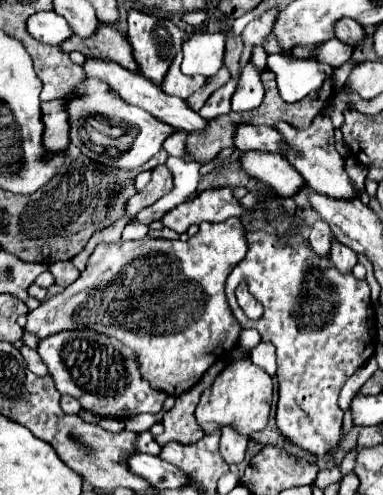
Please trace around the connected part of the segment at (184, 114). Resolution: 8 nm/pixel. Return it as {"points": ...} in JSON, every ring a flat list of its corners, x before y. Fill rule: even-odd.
{"points":[[88,59,84,63,84,71,88,77,96,77,104,83,108,83,112,89,116,89,116,93,120,93,120,97,126,101,126,103,132,103,136,107,142,107,146,109,148,113,152,113,154,117,158,117,160,121,176,127,176,129,182,129,186,133,204,133,204,129,208,129,208,121,202,119,196,111,192,111,184,99,180,97,172,97,172,95,166,95,158,85,152,85,152,81,148,81,142,73,132,73,128,69,122,69,120,65,116,63,110,63,110,61,100,61,100,59]]}

